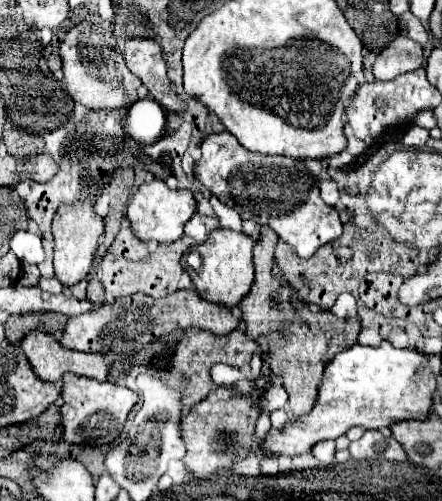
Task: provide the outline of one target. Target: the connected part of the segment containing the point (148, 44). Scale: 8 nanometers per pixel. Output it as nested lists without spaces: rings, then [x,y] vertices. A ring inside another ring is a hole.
[[[142,38],[128,40],[124,60],[130,72],[142,80],[150,96],[160,106],[164,106],[166,110],[184,108],[184,102],[176,96],[176,92],[172,92],[172,84],[166,76],[164,54],[156,40],[142,40]]]

